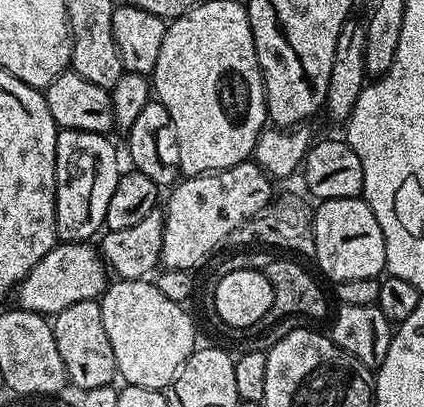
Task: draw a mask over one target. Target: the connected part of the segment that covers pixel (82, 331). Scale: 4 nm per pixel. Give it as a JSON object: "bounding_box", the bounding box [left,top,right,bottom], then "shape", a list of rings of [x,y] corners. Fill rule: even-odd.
{"bounding_box":[51,300,117,391],"shape":[[[82,300],[78,304],[70,304],[70,308],[58,312],[51,319],[51,324],[54,344],[58,344],[58,356],[62,356],[67,381],[71,385],[73,382],[77,391],[113,385],[117,377],[114,348],[110,348],[110,336],[106,336],[106,328],[102,324],[99,301]]]}

